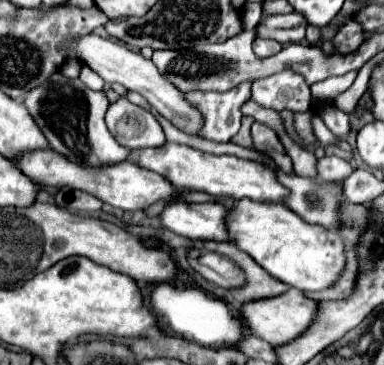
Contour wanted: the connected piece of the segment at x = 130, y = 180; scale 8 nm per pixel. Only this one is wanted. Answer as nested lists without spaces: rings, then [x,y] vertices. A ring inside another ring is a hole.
[[[31,151],[17,161],[19,169],[37,181],[39,185],[57,185],[57,187],[73,187],[87,191],[95,197],[99,197],[103,203],[109,203],[111,207],[123,209],[123,211],[147,211],[155,203],[163,203],[165,207],[181,201],[179,189],[171,187],[169,179],[163,179],[163,175],[143,169],[131,161],[117,163],[115,167],[101,167],[99,171],[91,171],[89,167],[79,167],[77,163],[71,163],[69,159],[63,159],[57,151]]]

